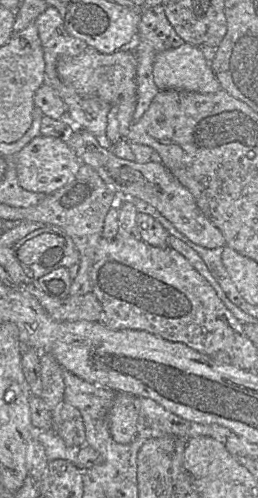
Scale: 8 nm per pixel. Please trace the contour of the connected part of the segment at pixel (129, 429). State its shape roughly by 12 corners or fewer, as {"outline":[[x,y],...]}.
{"outline":[[117,392],[110,434],[130,443],[139,429],[137,397]]}

